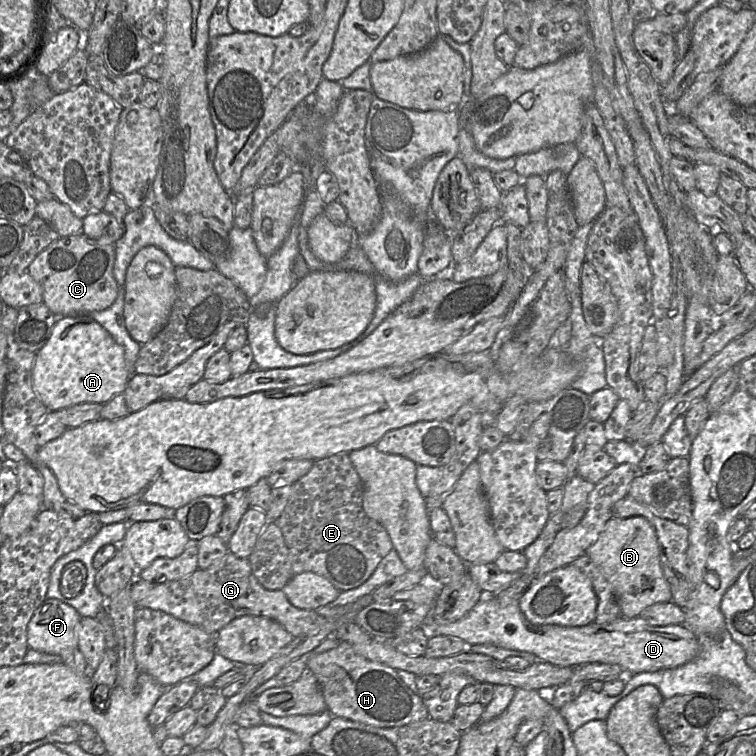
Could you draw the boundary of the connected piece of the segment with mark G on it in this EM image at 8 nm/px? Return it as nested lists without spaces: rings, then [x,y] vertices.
[[[227,552],[207,569],[174,581],[152,583],[137,577],[132,580],[131,597],[136,607],[166,612],[195,625],[209,634],[217,632],[237,617],[253,615],[270,618],[282,625],[294,637],[315,634],[327,619],[314,610],[293,606],[281,590],[264,588],[252,573],[248,558]]]

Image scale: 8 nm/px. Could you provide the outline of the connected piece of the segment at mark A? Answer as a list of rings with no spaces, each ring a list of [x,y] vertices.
[[[90,315],[58,317],[49,339],[36,352],[32,371],[33,389],[49,411],[81,403],[104,404],[123,394],[129,379],[123,348]]]

